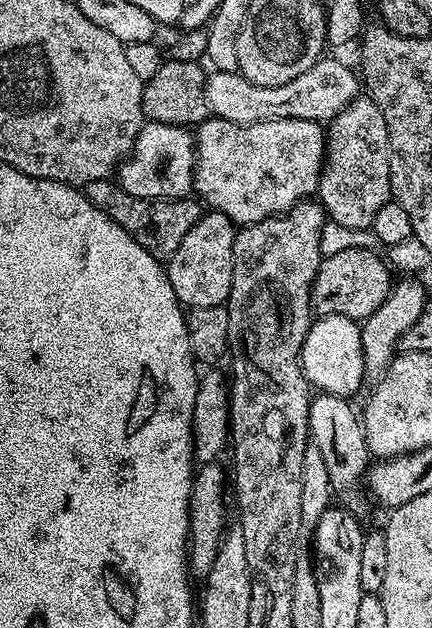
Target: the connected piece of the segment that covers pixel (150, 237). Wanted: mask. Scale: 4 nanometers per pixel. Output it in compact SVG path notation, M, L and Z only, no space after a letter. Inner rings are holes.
M112 179L96 180L86 184L83 191L94 206L106 212L115 222L119 222L147 251L161 258L168 257L177 249L183 234L187 234L187 230L191 230L191 226L195 226L195 222L199 222L203 215L202 205L196 199L193 199L194 201L185 200L189 198L144 200L127 194L127 190L123 190L120 184Z

